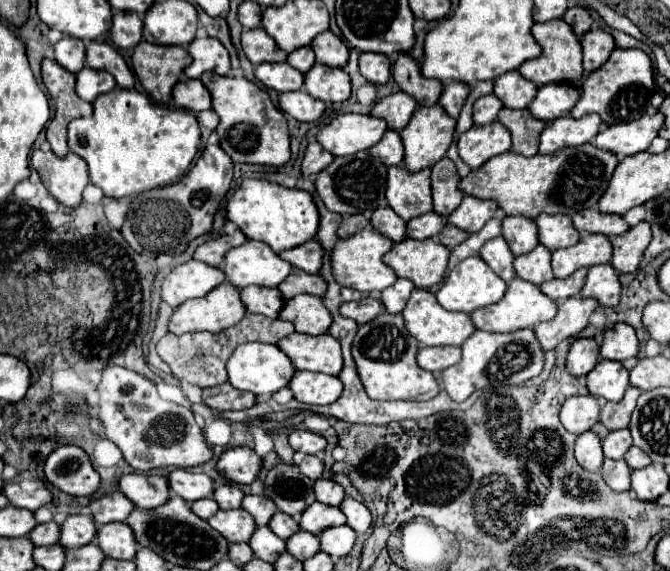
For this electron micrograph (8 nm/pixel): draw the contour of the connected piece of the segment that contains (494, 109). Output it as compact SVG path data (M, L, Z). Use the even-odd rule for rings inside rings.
M487 95L481 97L479 101L475 101L473 105L473 123L475 125L489 125L497 119L497 113L501 111L501 101L495 95Z

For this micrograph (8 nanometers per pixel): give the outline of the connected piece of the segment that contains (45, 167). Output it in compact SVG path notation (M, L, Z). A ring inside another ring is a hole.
M37 149L31 161L47 191L61 205L77 207L81 203L81 193L89 183L89 171L87 163L79 155L69 153L65 157L57 157L51 151Z

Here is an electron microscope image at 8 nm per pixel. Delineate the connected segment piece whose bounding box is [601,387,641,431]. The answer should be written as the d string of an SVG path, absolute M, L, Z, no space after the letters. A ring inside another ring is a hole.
M629 387L625 397L619 401L619 403L607 403L603 409L601 409L601 423L609 429L609 431L615 431L615 429L623 429L627 427L629 423L629 417L635 409L635 403L637 403L637 397L639 397L639 389L635 387Z

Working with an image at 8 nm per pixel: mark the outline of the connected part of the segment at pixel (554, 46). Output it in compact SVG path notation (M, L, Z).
M553 19L547 23L535 23L531 27L531 33L535 37L535 41L541 45L541 55L537 59L531 59L527 63L523 63L523 67L519 67L519 73L541 85L547 83L571 83L577 85L579 79L583 77L583 67L581 67L581 47L579 47L579 39L575 37L575 33L571 31L571 27L563 21L563 19Z

